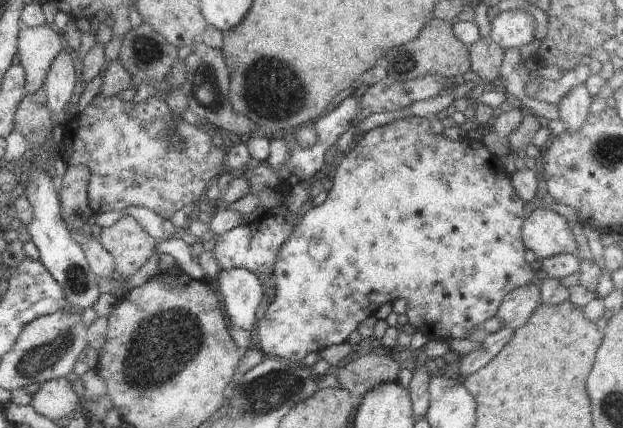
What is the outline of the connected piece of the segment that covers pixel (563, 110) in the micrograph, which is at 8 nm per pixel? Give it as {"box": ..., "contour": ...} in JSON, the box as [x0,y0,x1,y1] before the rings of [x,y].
{"box":[557,83,592,131],"contour":[[[584,83],[569,90],[557,104],[559,118],[564,121],[566,131],[575,131],[589,115],[592,97]]]}

